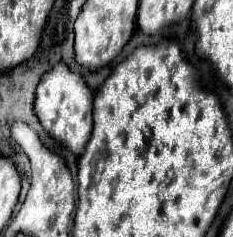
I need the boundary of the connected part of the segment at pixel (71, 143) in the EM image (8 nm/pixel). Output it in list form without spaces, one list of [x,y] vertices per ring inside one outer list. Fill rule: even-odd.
[[[56,65],[52,67],[42,81],[38,83],[36,89],[36,101],[34,101],[34,111],[42,123],[42,127],[62,145],[66,145],[72,153],[82,155],[92,133],[92,101],[94,93],[88,89],[86,81],[70,71],[68,65]]]

